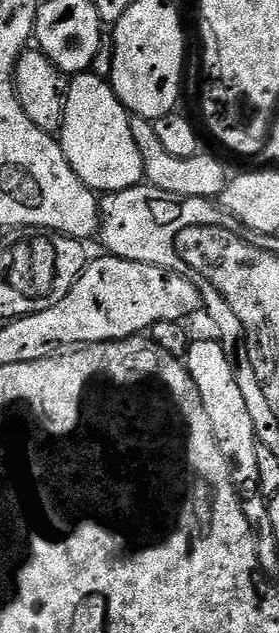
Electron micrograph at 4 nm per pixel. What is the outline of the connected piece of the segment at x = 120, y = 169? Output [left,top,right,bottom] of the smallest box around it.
[59,72,146,194]

